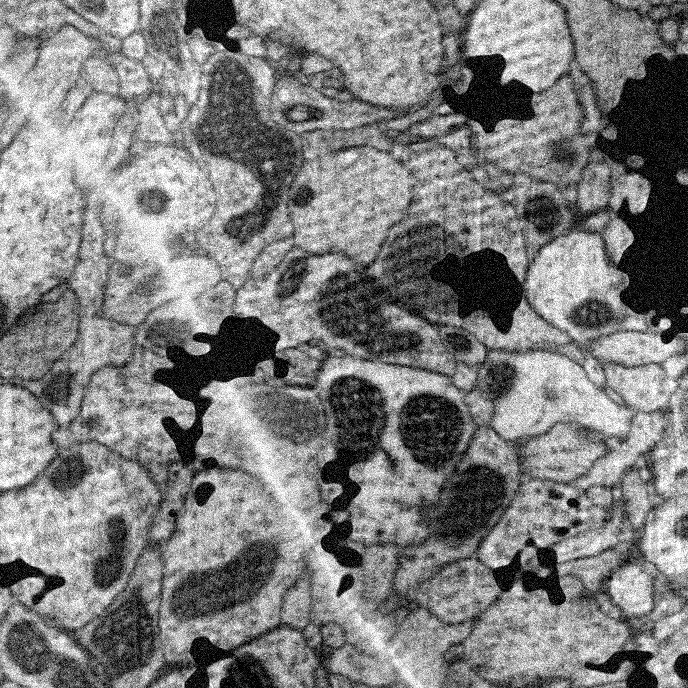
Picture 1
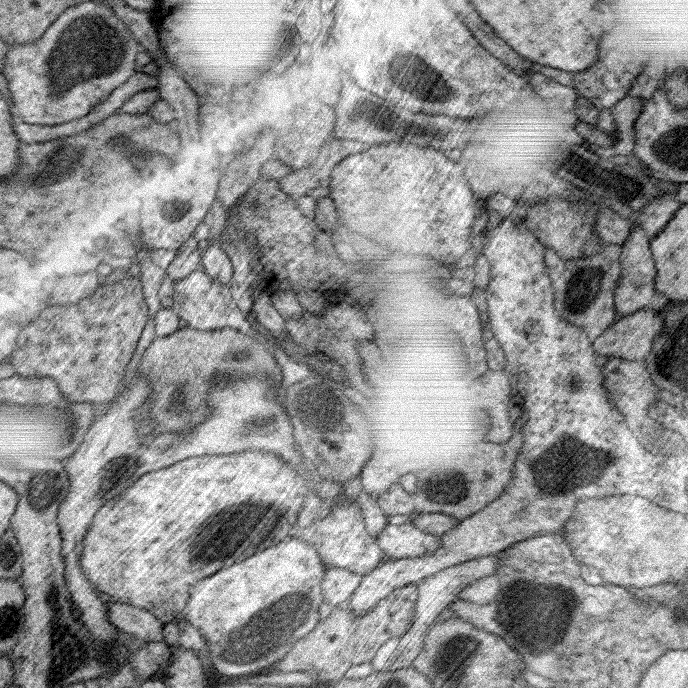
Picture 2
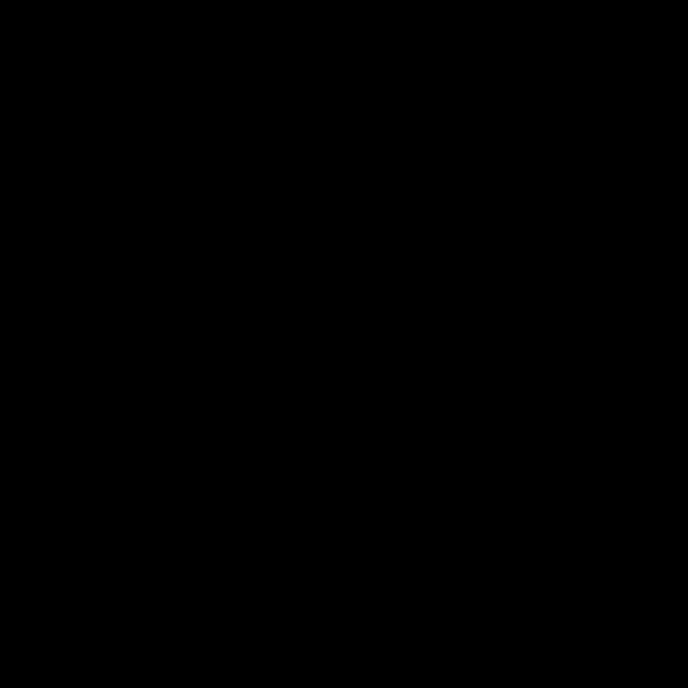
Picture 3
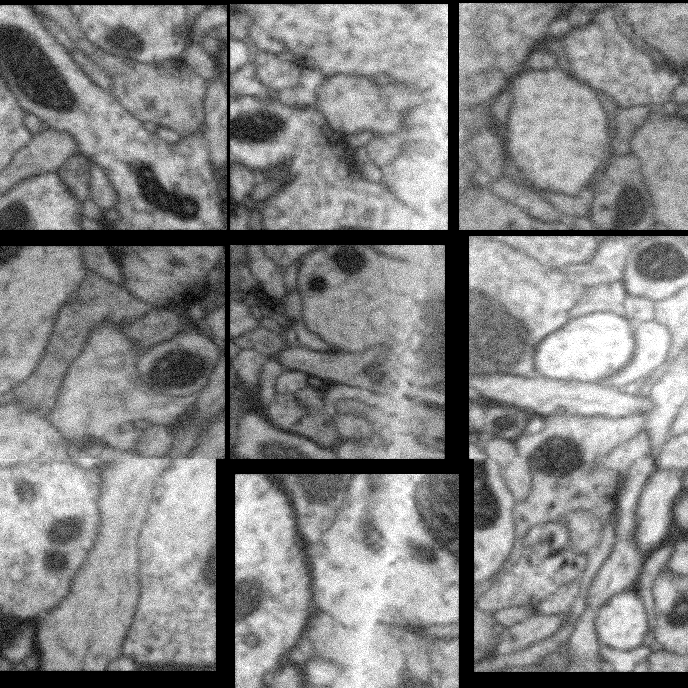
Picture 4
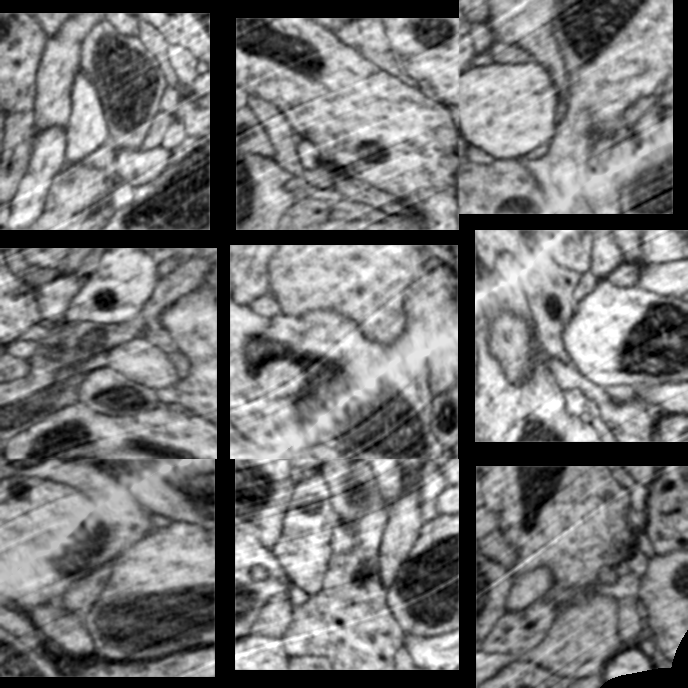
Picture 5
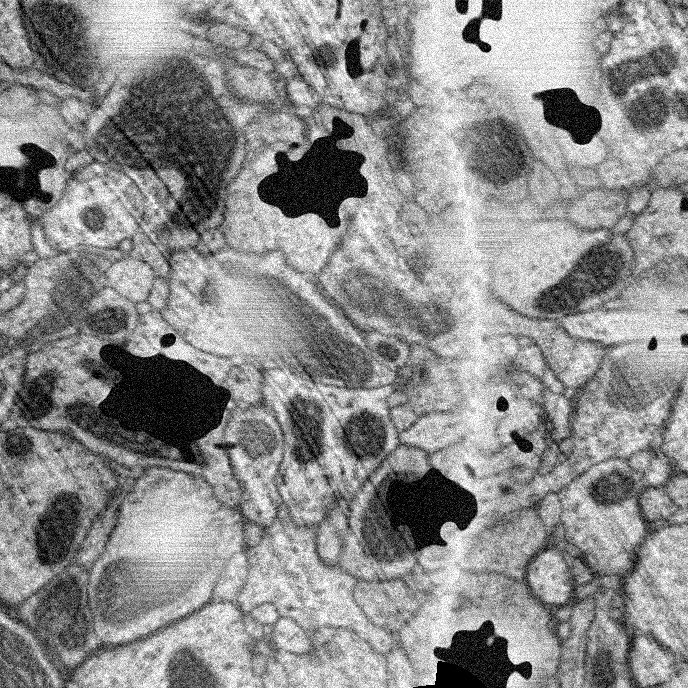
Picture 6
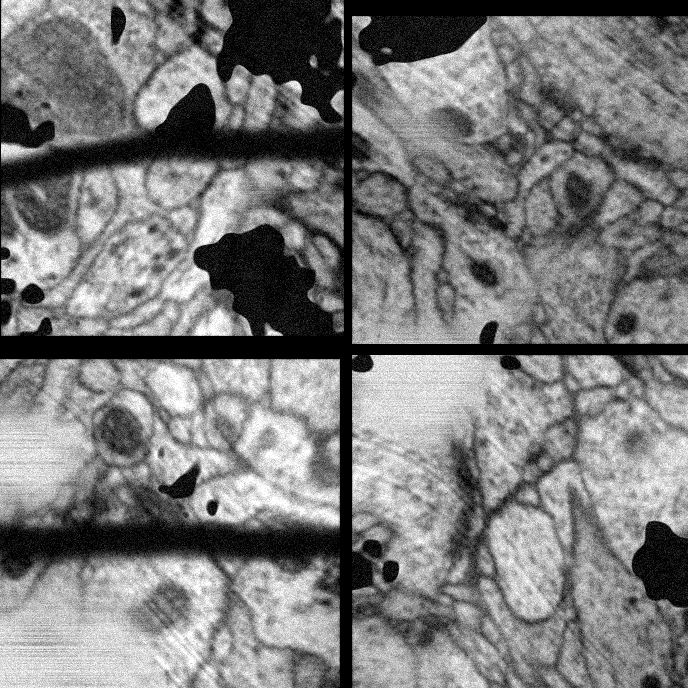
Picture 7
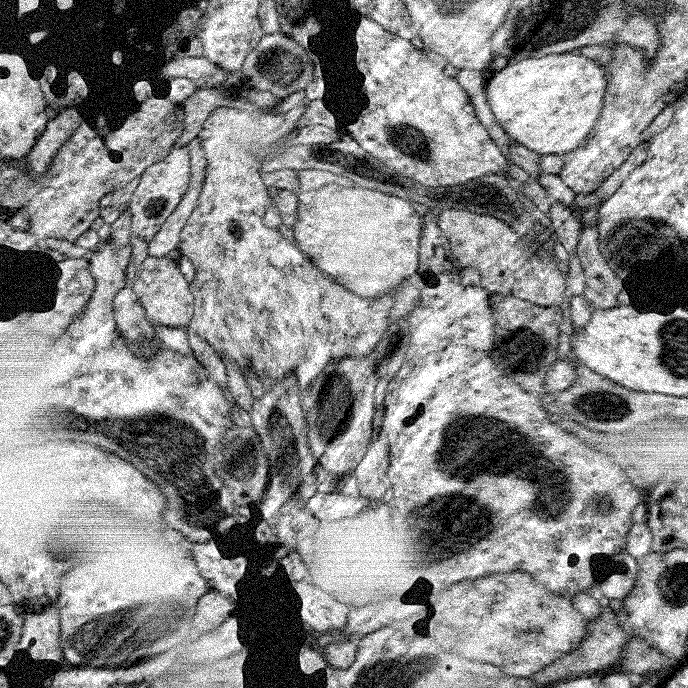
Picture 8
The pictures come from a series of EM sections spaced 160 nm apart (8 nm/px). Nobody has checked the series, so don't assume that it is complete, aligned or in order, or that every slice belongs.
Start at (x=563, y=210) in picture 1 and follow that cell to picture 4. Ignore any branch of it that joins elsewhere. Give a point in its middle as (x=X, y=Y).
(x=479, y=213)

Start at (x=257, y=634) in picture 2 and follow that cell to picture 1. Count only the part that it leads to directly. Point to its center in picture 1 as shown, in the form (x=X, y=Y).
(x=227, y=568)

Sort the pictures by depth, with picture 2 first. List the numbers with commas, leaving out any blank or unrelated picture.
2, 8, 5, 6, 1, 7, 4

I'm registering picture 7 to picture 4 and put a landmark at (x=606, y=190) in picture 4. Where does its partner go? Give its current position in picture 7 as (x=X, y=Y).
(x=556, y=646)

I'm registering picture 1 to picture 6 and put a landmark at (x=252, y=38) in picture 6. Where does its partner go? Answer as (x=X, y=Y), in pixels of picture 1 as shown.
(x=298, y=54)

